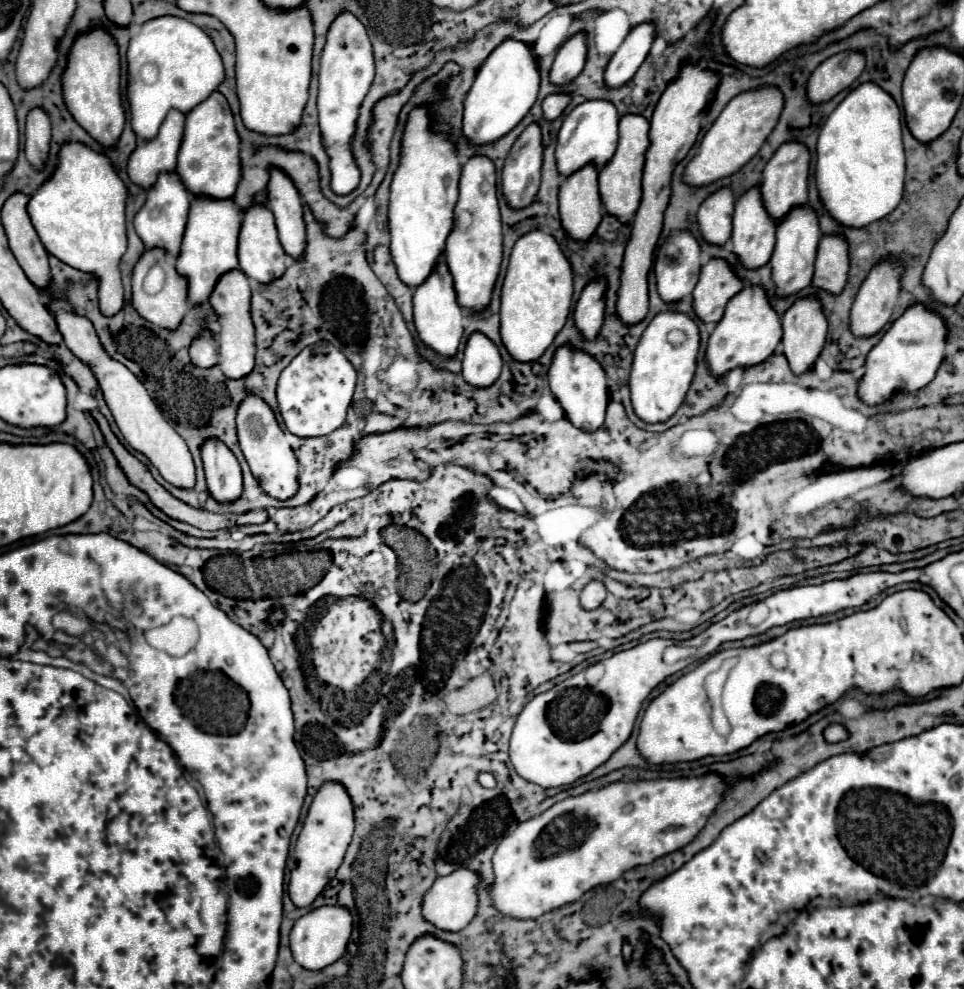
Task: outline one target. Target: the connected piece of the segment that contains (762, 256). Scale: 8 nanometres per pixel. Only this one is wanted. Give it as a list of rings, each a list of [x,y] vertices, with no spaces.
[[[750,188],[736,200],[732,252],[744,268],[756,270],[770,262],[774,250],[776,224],[762,206],[760,190]]]

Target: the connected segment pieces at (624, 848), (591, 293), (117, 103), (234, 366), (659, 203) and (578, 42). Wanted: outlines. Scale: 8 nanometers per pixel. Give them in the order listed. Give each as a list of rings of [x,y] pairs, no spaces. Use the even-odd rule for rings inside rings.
[[[706,774],[702,778],[672,778],[636,784],[618,782],[598,792],[566,798],[548,808],[544,814],[518,824],[518,828],[498,844],[498,850],[492,858],[492,906],[506,918],[530,920],[564,904],[576,902],[594,886],[614,882],[622,876],[622,872],[640,864],[650,864],[656,858],[692,842],[722,800],[724,790],[726,784],[718,774]]]
[[[594,280],[590,282],[576,308],[574,308],[574,324],[580,330],[580,334],[584,336],[584,340],[594,340],[602,328],[604,322],[604,288],[606,288],[606,280]]]
[[[92,30],[88,34],[80,34],[74,42],[68,68],[62,78],[64,100],[74,114],[74,120],[102,146],[116,146],[122,130],[124,130],[124,108],[120,100],[120,56],[114,38],[106,30]]]
[[[232,270],[224,274],[212,296],[210,296],[210,306],[218,316],[220,322],[220,334],[218,334],[218,346],[220,346],[220,360],[218,366],[226,374],[226,378],[244,378],[246,374],[252,372],[254,368],[254,354],[256,354],[256,342],[254,342],[254,324],[250,318],[250,280],[240,272]]]
[[[686,64],[678,80],[672,82],[662,94],[654,110],[654,116],[650,120],[650,148],[646,150],[642,200],[632,220],[632,230],[630,230],[630,238],[624,252],[620,288],[618,288],[618,300],[616,300],[616,312],[620,320],[626,322],[626,326],[634,326],[642,322],[642,318],[646,318],[648,314],[648,272],[652,266],[652,256],[654,256],[658,236],[662,232],[662,218],[664,218],[664,210],[670,198],[672,170],[696,142],[702,116],[714,98],[716,86],[718,86],[718,74],[704,70],[702,66]]]
[[[580,32],[576,36],[572,36],[570,40],[566,40],[556,58],[554,64],[550,68],[550,82],[556,86],[564,86],[568,82],[572,82],[584,68],[586,62],[586,36]]]

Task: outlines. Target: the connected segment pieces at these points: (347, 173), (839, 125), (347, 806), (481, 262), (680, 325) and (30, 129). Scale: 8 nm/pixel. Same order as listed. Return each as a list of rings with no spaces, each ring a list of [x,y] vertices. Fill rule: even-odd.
[[[340,14],[328,30],[328,40],[320,58],[320,92],[318,118],[322,144],[330,158],[330,188],[338,196],[354,192],[360,184],[360,170],[352,156],[352,138],[356,132],[358,110],[374,80],[374,54],[366,28],[354,14]]]
[[[874,82],[854,88],[824,122],[816,144],[816,186],[824,208],[842,226],[868,226],[900,204],[904,192],[900,110]]]
[[[326,782],[318,790],[318,794],[308,810],[308,816],[304,820],[302,832],[294,846],[298,866],[292,870],[290,884],[288,884],[288,894],[290,894],[290,900],[294,902],[294,906],[298,906],[298,908],[310,906],[316,900],[316,896],[324,890],[324,886],[330,882],[330,878],[334,878],[338,866],[344,860],[346,848],[352,840],[352,832],[354,832],[354,812],[352,810],[354,810],[352,800],[346,794],[342,784]]]
[[[486,156],[470,158],[462,170],[454,222],[456,226],[446,242],[446,264],[454,278],[456,300],[462,308],[484,312],[490,306],[502,264],[502,224],[496,198],[496,168]]]
[[[660,312],[654,316],[654,320],[644,330],[636,352],[634,352],[634,364],[630,372],[630,392],[632,392],[632,406],[640,420],[648,424],[666,422],[684,402],[686,390],[690,388],[694,370],[696,370],[696,354],[700,346],[700,334],[694,320],[690,320],[686,314],[680,312]],[[672,330],[680,330],[686,334],[686,340],[678,346],[674,346],[668,340],[668,334]]]
[[[34,108],[26,122],[26,158],[34,170],[42,170],[50,152],[50,120],[44,110]]]

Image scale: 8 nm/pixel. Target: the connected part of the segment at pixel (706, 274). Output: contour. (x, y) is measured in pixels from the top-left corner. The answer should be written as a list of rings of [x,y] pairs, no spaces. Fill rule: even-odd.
[[[714,258],[700,270],[700,280],[692,292],[694,312],[704,324],[716,324],[724,316],[724,308],[732,296],[744,288],[742,280],[732,272],[732,268]]]

